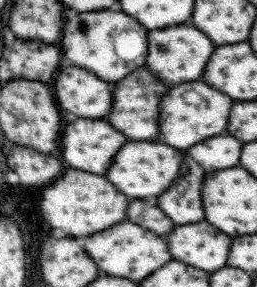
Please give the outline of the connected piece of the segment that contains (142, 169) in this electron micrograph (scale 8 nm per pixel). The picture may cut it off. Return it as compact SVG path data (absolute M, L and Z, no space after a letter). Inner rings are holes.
M127 142L125 146L119 148L117 156L113 158L113 164L109 166L109 172L107 172L107 180L111 184L115 184L117 190L121 190L123 194L127 194L131 198L159 196L177 178L181 160L183 160L183 154L165 144Z

